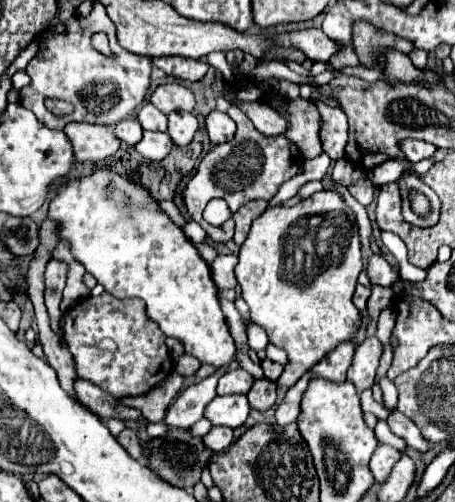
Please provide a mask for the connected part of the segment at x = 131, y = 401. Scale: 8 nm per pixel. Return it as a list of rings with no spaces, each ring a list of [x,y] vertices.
[[[172,371],[152,393],[146,393],[144,397],[124,397],[119,402],[128,407],[136,407],[142,411],[144,418],[150,423],[159,423],[164,421],[166,411],[174,397],[182,389],[184,377],[176,371]]]

